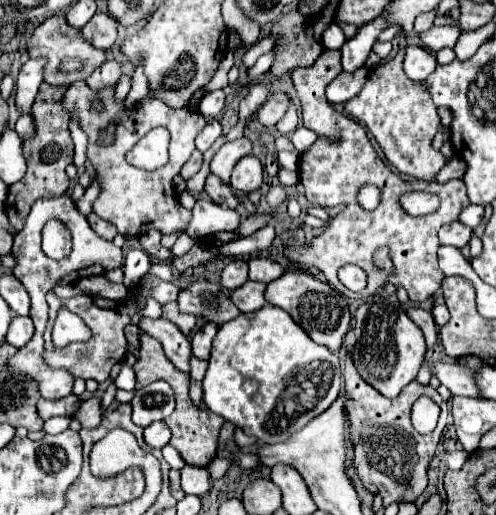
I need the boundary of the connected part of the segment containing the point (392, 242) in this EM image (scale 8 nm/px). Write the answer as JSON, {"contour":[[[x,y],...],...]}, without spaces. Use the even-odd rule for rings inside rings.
{"contour":[[[324,49],[324,55],[318,57],[318,61],[312,67],[296,67],[292,71],[292,81],[302,103],[302,123],[310,131],[318,133],[318,141],[300,159],[300,183],[304,185],[304,195],[312,205],[314,203],[328,205],[328,207],[346,205],[346,209],[338,213],[334,219],[330,219],[324,233],[320,237],[314,237],[314,241],[306,249],[286,247],[284,253],[290,257],[290,261],[318,267],[328,279],[330,286],[347,298],[371,297],[384,285],[384,281],[390,281],[396,287],[404,287],[408,291],[410,301],[426,301],[442,287],[442,279],[444,279],[444,273],[440,271],[438,257],[436,257],[436,251],[440,247],[438,229],[446,223],[456,221],[462,209],[470,205],[464,181],[452,179],[448,183],[434,183],[434,181],[408,183],[400,179],[380,159],[364,127],[358,121],[350,119],[348,115],[336,111],[328,103],[324,91],[340,73],[342,73],[340,51],[330,51],[330,49]],[[364,185],[378,185],[380,189],[380,205],[374,211],[364,211],[358,203],[358,191]],[[414,189],[432,191],[440,195],[442,199],[440,209],[424,217],[410,217],[408,213],[404,213],[404,209],[398,203],[398,197],[402,191],[414,191]],[[382,247],[390,251],[390,259],[394,265],[392,273],[376,271],[374,255]],[[346,263],[354,263],[366,271],[367,286],[362,292],[352,292],[340,283],[338,269]]]}

